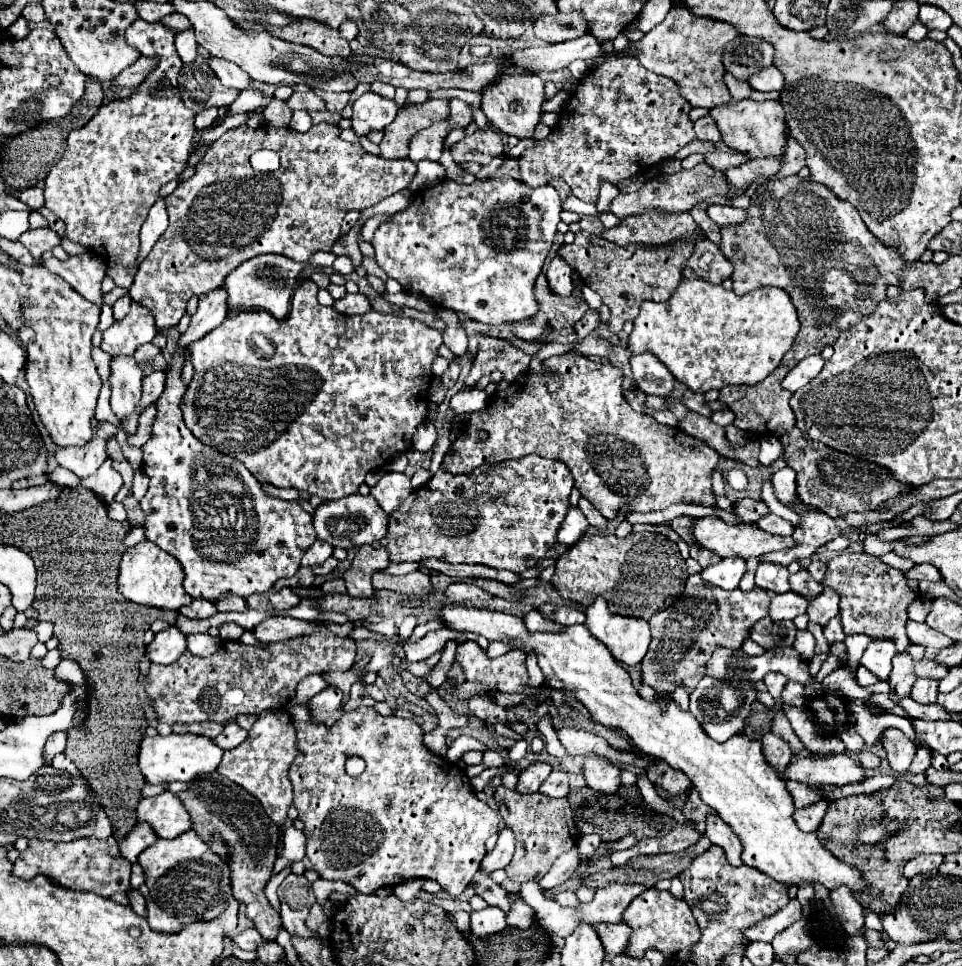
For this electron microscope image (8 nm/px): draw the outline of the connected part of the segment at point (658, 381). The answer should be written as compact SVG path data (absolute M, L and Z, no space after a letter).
M638 354L630 358L634 382L646 396L668 398L674 390L674 376L654 354Z

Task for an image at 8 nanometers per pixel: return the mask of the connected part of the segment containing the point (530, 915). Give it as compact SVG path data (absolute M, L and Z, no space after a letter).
M508 894L508 898L510 898L510 902L512 902L512 910L510 910L510 914L506 916L506 922L508 922L508 926L514 926L514 928L522 928L522 930L528 930L528 928L532 928L532 924L534 924L534 910L532 908L528 908L522 900L518 900L514 894Z

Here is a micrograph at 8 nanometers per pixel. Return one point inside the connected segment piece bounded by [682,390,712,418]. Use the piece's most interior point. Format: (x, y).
(696, 403)

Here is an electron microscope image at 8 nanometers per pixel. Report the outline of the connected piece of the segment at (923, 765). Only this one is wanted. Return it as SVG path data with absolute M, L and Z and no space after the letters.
M918 748L918 750L916 750L916 756L914 756L914 762L912 762L912 766L908 768L908 772L910 772L910 774L920 774L920 772L924 772L926 768L930 768L930 762L932 762L930 752L926 752L924 748Z

